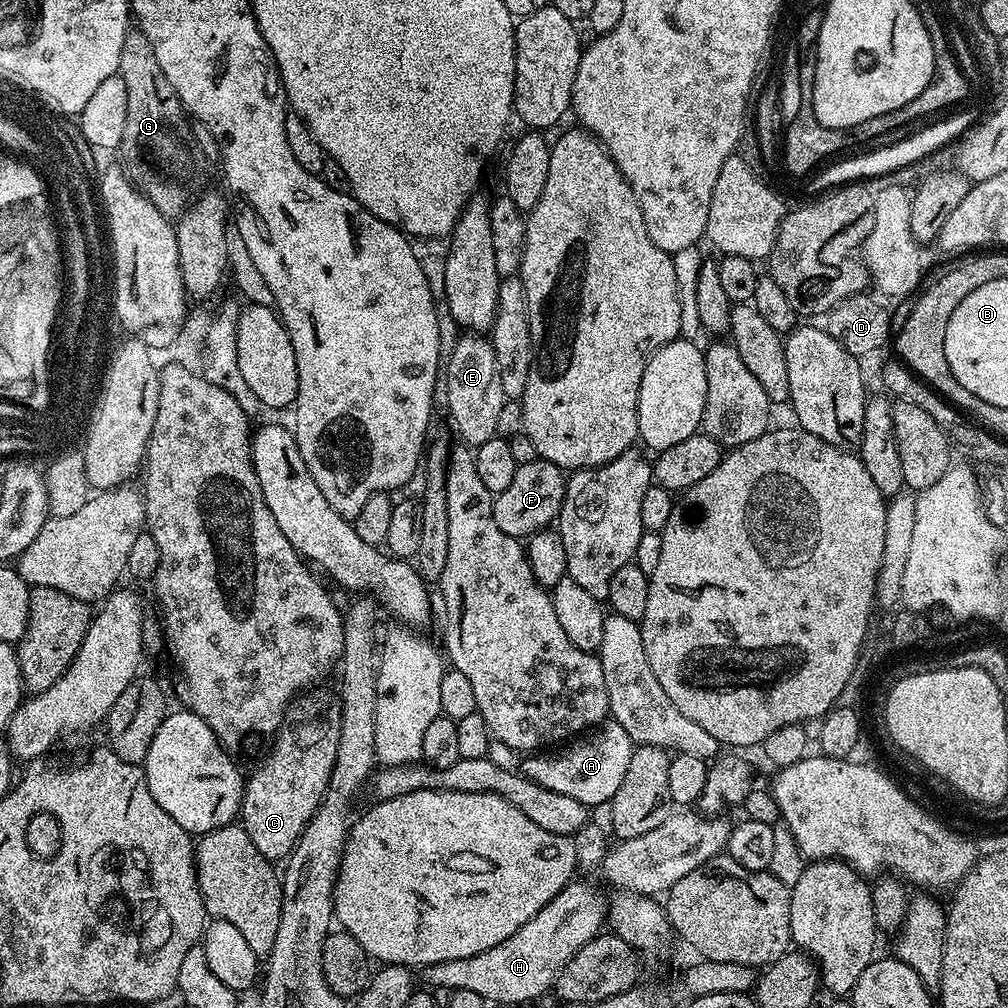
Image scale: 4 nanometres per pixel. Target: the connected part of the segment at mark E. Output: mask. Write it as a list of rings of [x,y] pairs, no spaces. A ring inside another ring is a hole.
[[[464,334],[460,341],[453,343],[453,350],[447,355],[444,368],[448,410],[460,434],[459,439],[469,447],[477,448],[497,435],[498,417],[507,401],[491,339],[484,334]]]

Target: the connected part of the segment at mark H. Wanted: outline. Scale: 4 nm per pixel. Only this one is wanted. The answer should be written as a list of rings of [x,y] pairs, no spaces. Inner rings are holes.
[[[573,882],[563,888],[557,896],[526,926],[522,926],[506,942],[482,950],[470,958],[454,958],[454,962],[438,962],[427,965],[422,975],[429,989],[450,987],[452,990],[471,990],[482,994],[489,1005],[492,1004],[528,1004],[536,1000],[544,991],[556,983],[556,975],[590,942],[601,935],[606,924],[606,900],[602,895],[592,892],[588,884]]]

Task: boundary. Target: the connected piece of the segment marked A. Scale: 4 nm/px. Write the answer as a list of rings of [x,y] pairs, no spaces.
[[[605,722],[583,738],[565,743],[559,750],[525,755],[522,772],[528,779],[538,782],[538,786],[546,786],[546,790],[554,790],[554,794],[566,794],[566,798],[570,798],[573,805],[607,804],[618,786],[622,786],[622,777],[626,774],[626,766],[630,766],[633,747],[630,734],[626,734],[622,726]]]

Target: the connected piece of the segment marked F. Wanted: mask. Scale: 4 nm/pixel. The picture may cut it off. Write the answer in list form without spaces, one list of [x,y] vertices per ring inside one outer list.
[[[538,458],[534,462],[517,464],[510,486],[495,493],[492,501],[494,522],[498,522],[498,530],[502,530],[502,534],[527,538],[555,525],[562,510],[567,485],[565,469],[559,468],[554,462]]]

